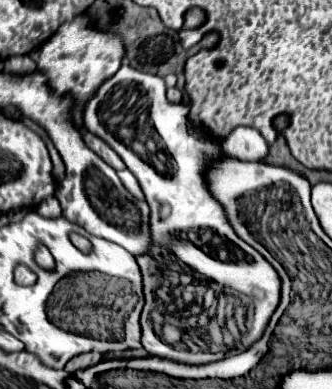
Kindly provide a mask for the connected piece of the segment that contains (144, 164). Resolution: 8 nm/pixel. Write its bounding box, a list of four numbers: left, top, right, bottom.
[83,64,281,349]

